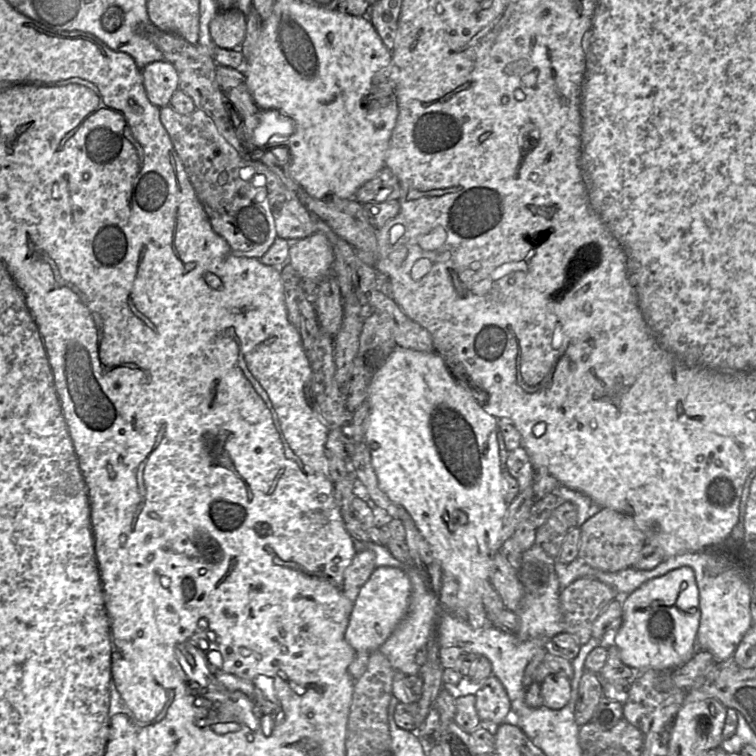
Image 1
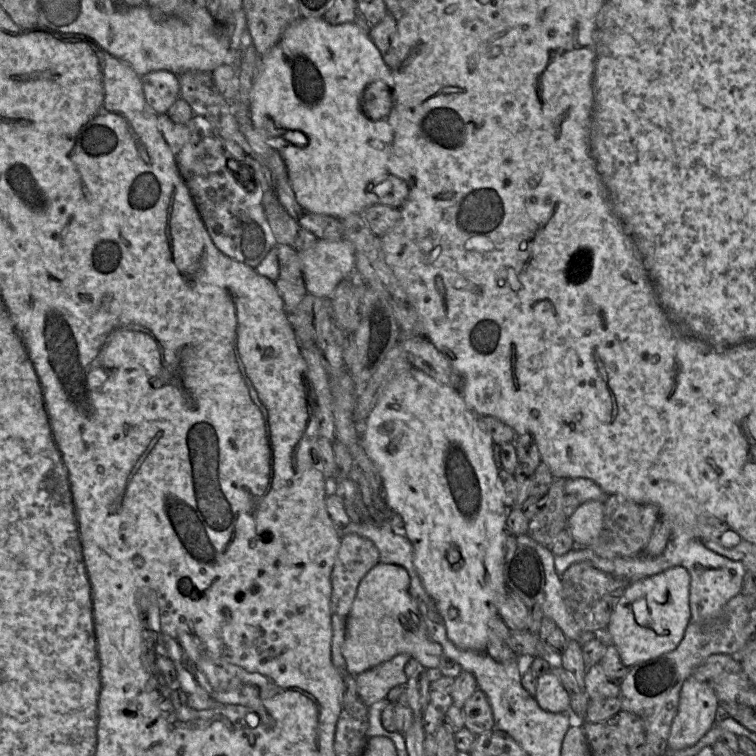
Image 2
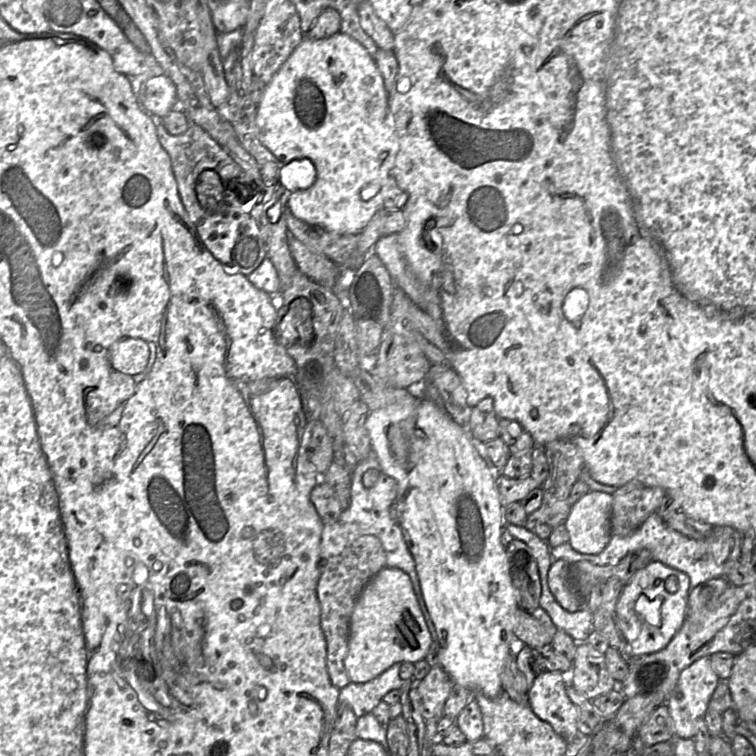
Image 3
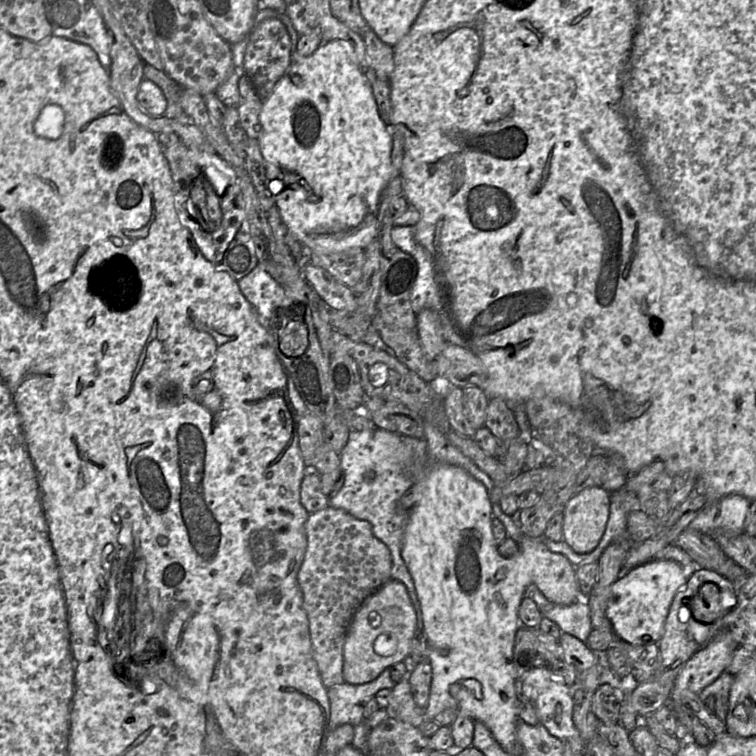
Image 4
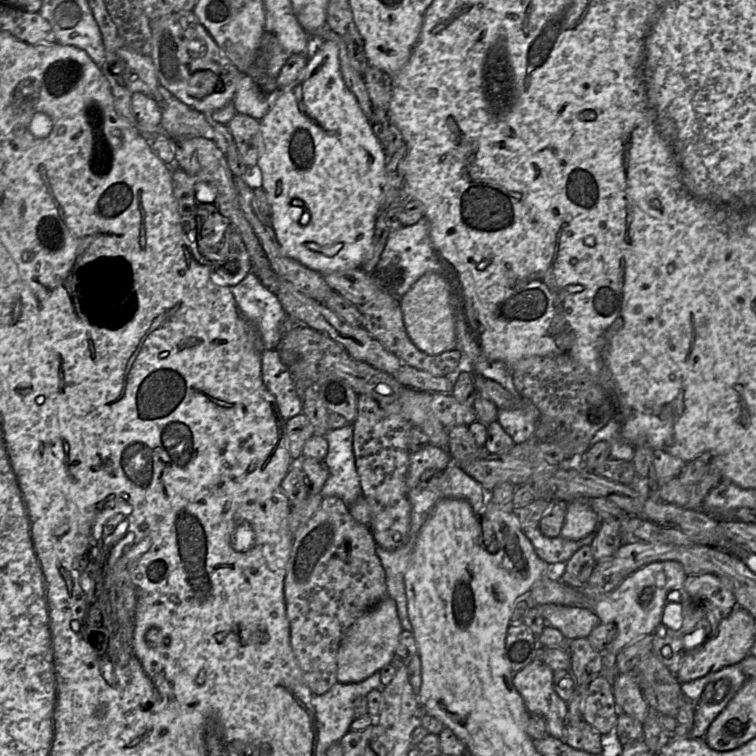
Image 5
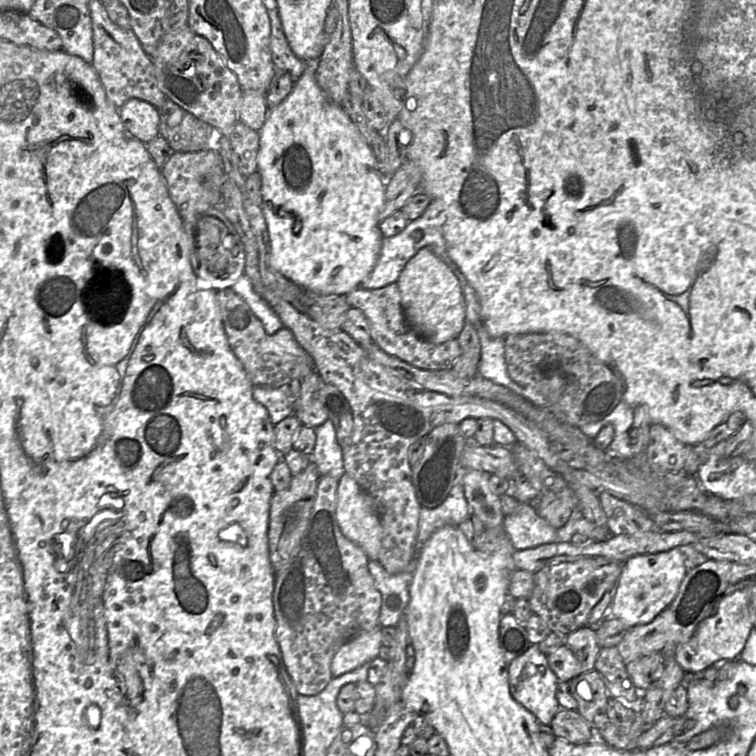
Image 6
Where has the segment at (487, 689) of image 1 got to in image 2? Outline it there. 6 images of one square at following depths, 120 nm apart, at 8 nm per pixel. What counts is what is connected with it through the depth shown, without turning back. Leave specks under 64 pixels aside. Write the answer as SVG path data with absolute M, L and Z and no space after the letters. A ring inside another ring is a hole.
M477 689L463 706L465 728L476 736L484 734L495 727L493 713L488 698Z

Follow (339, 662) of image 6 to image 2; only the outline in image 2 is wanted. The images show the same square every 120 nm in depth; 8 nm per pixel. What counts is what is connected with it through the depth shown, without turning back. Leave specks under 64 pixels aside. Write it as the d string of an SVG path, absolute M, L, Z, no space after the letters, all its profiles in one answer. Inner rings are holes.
M379 562L360 582L347 619L343 645L347 674L359 675L398 654L407 654L416 659L424 669L438 668L444 656L442 646L429 637L424 619L410 594L407 570L400 565Z

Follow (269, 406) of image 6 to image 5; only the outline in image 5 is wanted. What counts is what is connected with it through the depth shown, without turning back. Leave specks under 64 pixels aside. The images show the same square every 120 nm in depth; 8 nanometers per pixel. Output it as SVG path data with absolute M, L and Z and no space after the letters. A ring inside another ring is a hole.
M276 349L262 353L262 379L275 397L278 409L285 420L302 414L302 400L298 396L293 378L280 359Z

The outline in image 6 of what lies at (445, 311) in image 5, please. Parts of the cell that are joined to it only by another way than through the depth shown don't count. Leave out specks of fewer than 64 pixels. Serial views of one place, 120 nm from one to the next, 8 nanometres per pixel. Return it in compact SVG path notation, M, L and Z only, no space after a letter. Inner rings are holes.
M421 248L407 262L398 286L406 320L420 337L433 344L458 338L465 325L465 298L453 271L430 248Z

